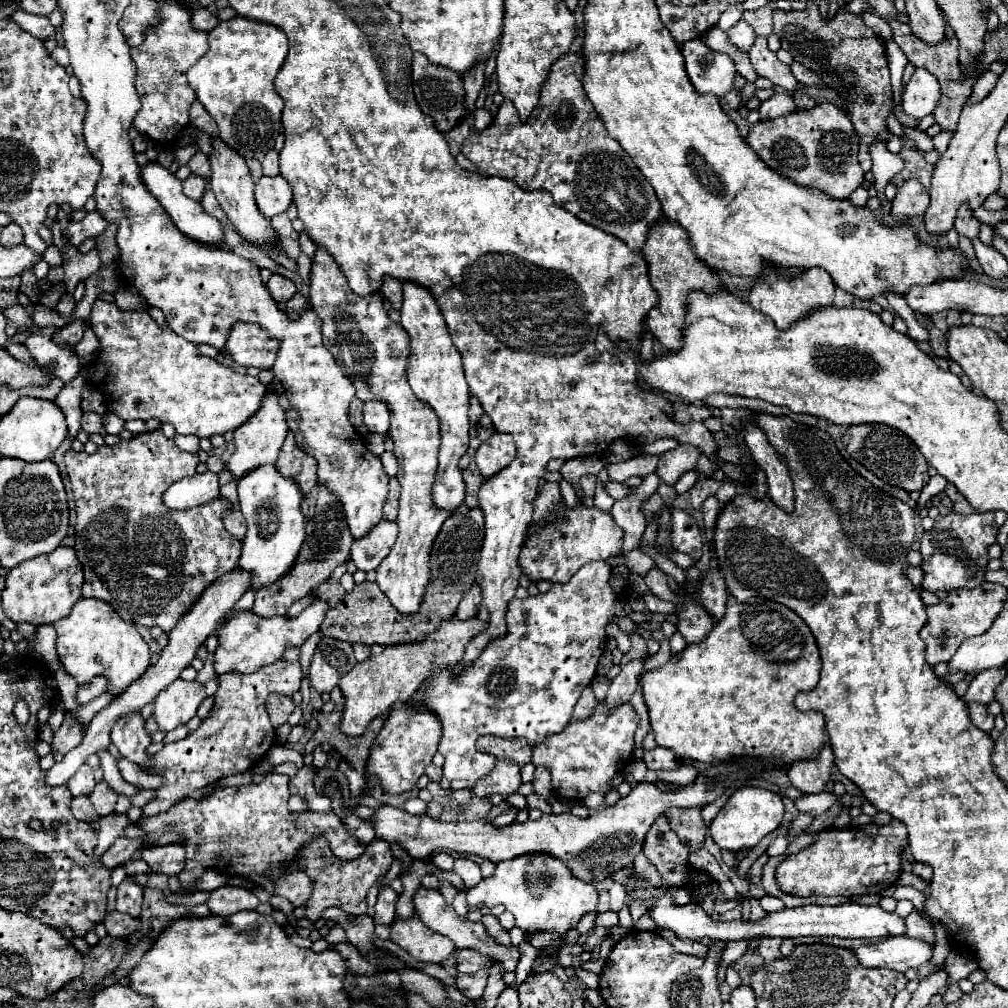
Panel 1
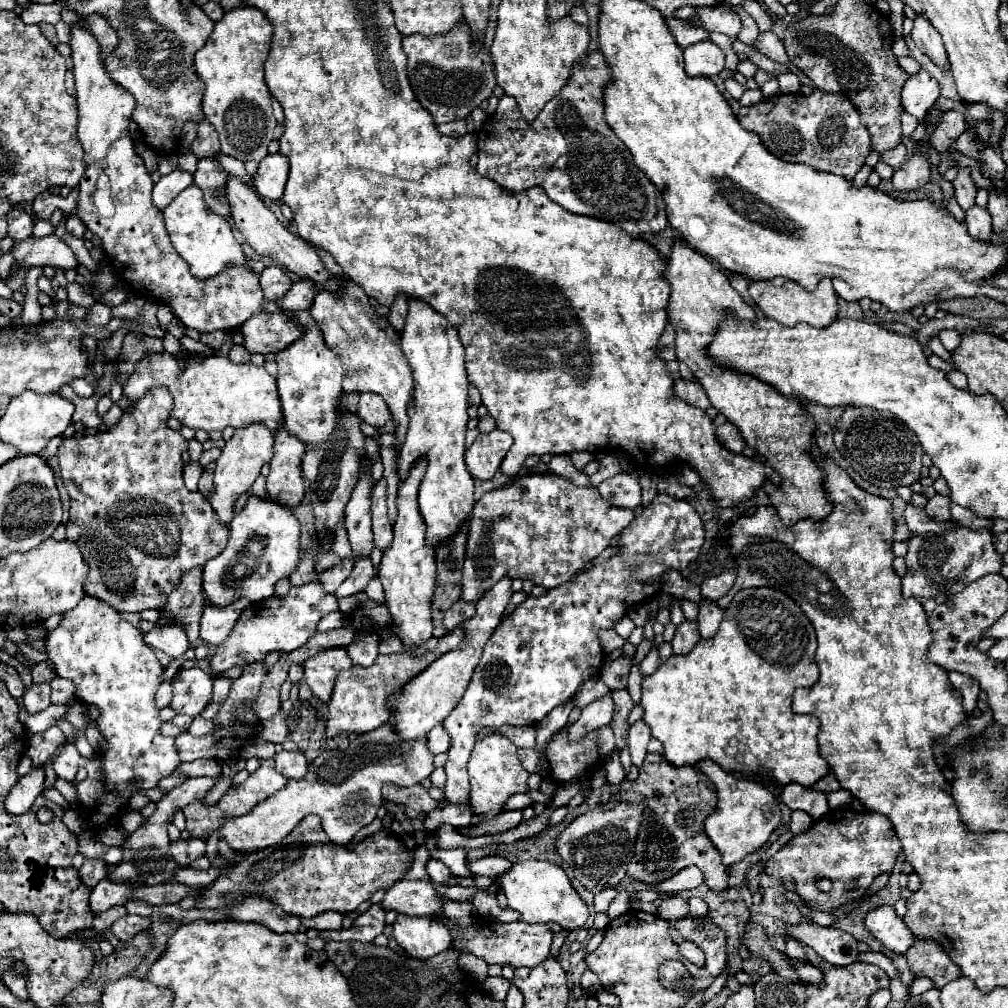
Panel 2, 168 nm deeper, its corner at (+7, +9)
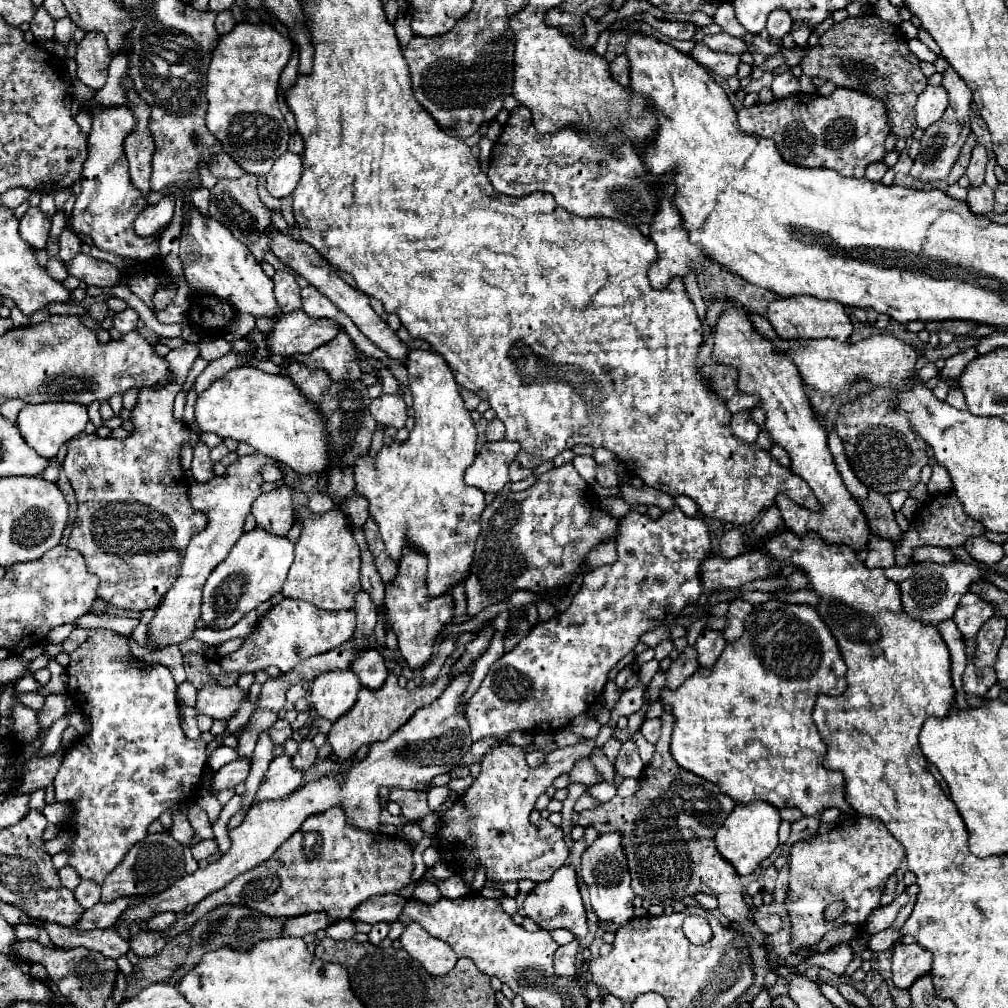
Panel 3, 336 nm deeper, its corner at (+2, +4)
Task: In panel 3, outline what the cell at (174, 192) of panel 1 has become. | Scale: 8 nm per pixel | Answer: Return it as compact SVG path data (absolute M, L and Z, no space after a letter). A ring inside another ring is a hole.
M189 205L187 221L181 229L179 243L183 275L193 293L229 299L239 313L251 313L255 317L279 315L273 297L273 281L263 273L259 261L251 255L251 251L239 239L235 239L225 225L221 225L213 217L203 215L199 209L195 209L195 205Z

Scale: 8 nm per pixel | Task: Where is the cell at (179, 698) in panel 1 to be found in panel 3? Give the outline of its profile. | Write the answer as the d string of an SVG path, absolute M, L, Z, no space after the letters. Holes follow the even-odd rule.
M207 683L197 691L195 709L211 719L229 719L247 693L237 687L223 687L219 683Z

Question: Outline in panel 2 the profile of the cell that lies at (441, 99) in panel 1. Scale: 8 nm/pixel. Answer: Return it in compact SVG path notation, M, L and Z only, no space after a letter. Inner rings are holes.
M464 18L444 36L404 36L402 48L408 56L408 78L416 100L432 114L436 124L464 120L474 108L492 96L496 74L490 50L484 40L476 42L472 38Z

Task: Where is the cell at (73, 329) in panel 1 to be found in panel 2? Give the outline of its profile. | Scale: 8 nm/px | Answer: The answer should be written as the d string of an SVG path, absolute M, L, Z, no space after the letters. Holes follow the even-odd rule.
M96 302L90 308L90 314L86 318L86 324L90 324L90 326L106 326L110 322L110 318L112 318L112 308Z

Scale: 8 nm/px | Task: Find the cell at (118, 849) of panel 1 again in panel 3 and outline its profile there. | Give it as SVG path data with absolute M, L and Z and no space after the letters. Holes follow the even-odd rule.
M83 879L83 881L77 885L75 895L77 895L77 901L81 903L81 907L83 907L83 909L89 909L89 907L93 907L93 905L101 899L101 885L95 883L95 881Z

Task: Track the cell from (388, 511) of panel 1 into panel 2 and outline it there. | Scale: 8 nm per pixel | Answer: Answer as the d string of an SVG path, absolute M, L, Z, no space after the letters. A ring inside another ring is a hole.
M382 478L372 492L372 530L378 550L388 550L392 544L392 524L386 516L386 480Z

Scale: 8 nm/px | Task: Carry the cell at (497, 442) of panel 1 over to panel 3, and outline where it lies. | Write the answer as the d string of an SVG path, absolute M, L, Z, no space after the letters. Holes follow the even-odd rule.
M487 441L467 467L465 483L483 489L483 493L499 493L509 481L509 465L515 461L517 453L519 445L513 441Z

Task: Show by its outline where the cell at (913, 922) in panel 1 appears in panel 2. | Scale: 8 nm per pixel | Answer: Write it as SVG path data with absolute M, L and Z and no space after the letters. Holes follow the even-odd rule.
M916 940L906 954L906 960L914 978L930 978L934 988L942 988L960 978L960 968L932 940Z

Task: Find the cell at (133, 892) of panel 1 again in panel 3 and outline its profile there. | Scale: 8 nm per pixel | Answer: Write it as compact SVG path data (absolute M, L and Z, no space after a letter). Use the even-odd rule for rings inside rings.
M161 911L161 913L155 913L155 915L147 921L147 925L149 925L151 931L163 931L163 929L167 929L173 921L175 921L175 913Z

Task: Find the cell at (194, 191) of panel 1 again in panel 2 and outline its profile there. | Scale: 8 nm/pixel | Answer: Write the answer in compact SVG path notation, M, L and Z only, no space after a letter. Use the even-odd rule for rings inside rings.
M174 170L172 174L162 176L160 182L154 184L154 192L152 192L154 206L158 210L164 210L176 198L176 194L180 194L190 184L192 184L192 176L184 170Z

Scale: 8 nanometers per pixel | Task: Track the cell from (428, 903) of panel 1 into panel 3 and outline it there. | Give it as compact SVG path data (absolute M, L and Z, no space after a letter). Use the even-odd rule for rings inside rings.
M393 895L373 897L373 901L365 901L365 905L361 905L361 909L357 909L357 917L353 917L353 921L367 921L367 923L387 921L387 923L393 923L401 915L405 903L407 903L407 899L401 895L397 895L397 897L393 897Z

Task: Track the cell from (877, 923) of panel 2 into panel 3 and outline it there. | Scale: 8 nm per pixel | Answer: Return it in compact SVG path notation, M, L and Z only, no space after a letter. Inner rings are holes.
M913 943L913 945L895 945L893 947L893 983L901 989L913 985L913 981L931 971L931 953Z

